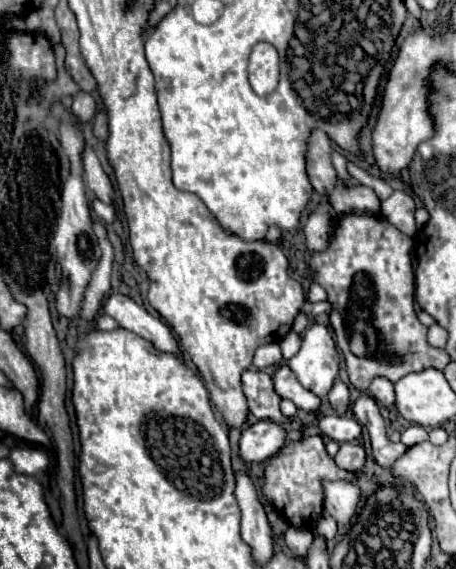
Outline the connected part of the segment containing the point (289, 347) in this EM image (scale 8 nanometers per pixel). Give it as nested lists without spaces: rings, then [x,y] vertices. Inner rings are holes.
[[[289,331],[283,339],[281,339],[281,349],[283,349],[283,359],[291,359],[299,347],[301,347],[301,335],[295,333],[295,331]]]

